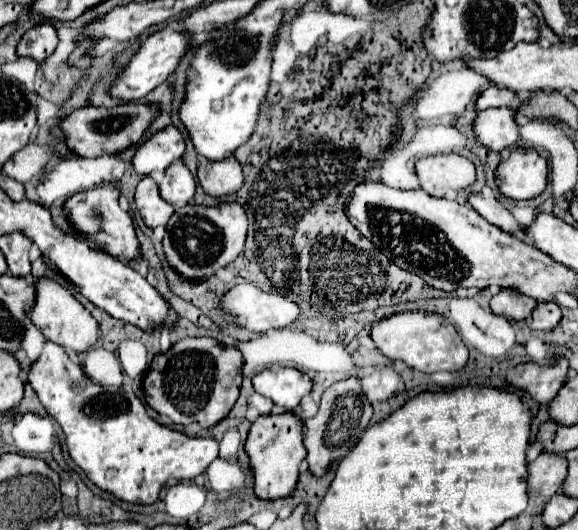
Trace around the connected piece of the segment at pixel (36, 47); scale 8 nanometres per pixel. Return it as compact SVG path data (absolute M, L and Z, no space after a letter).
M39 24L23 34L17 44L17 56L31 56L35 62L45 62L57 48L57 30L51 24Z

